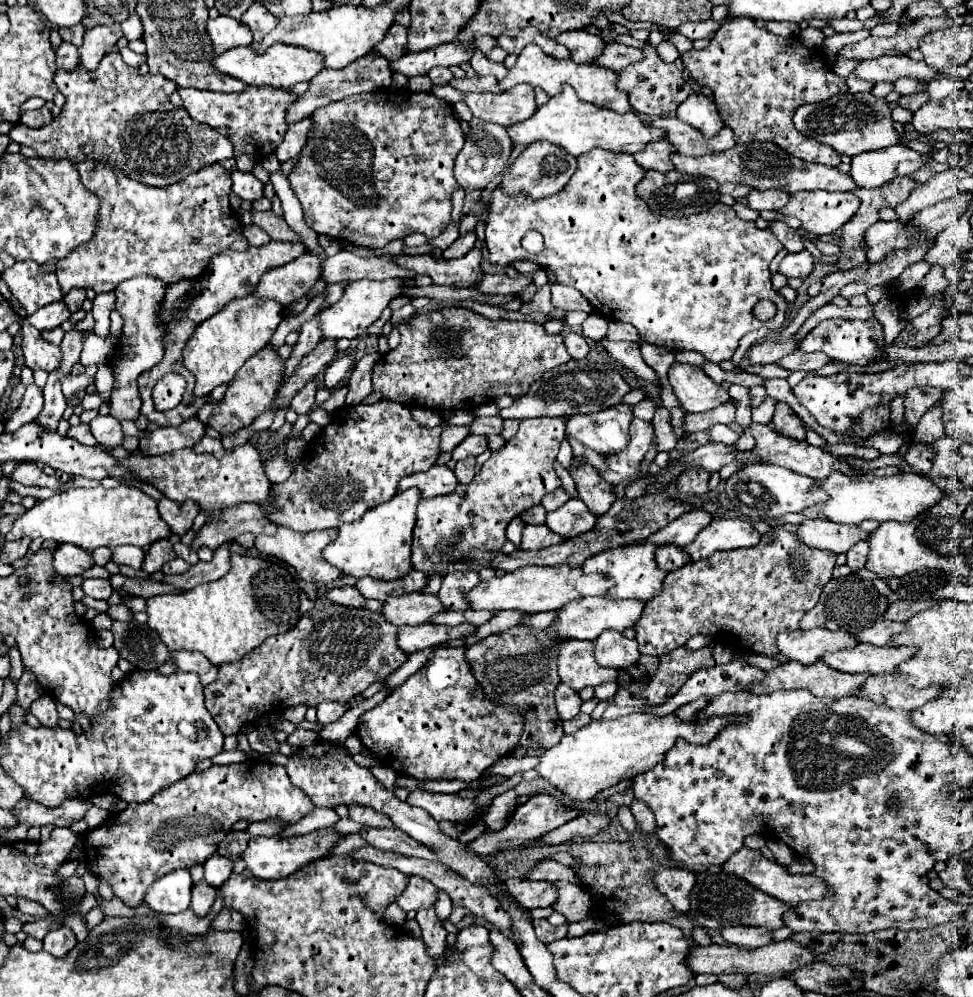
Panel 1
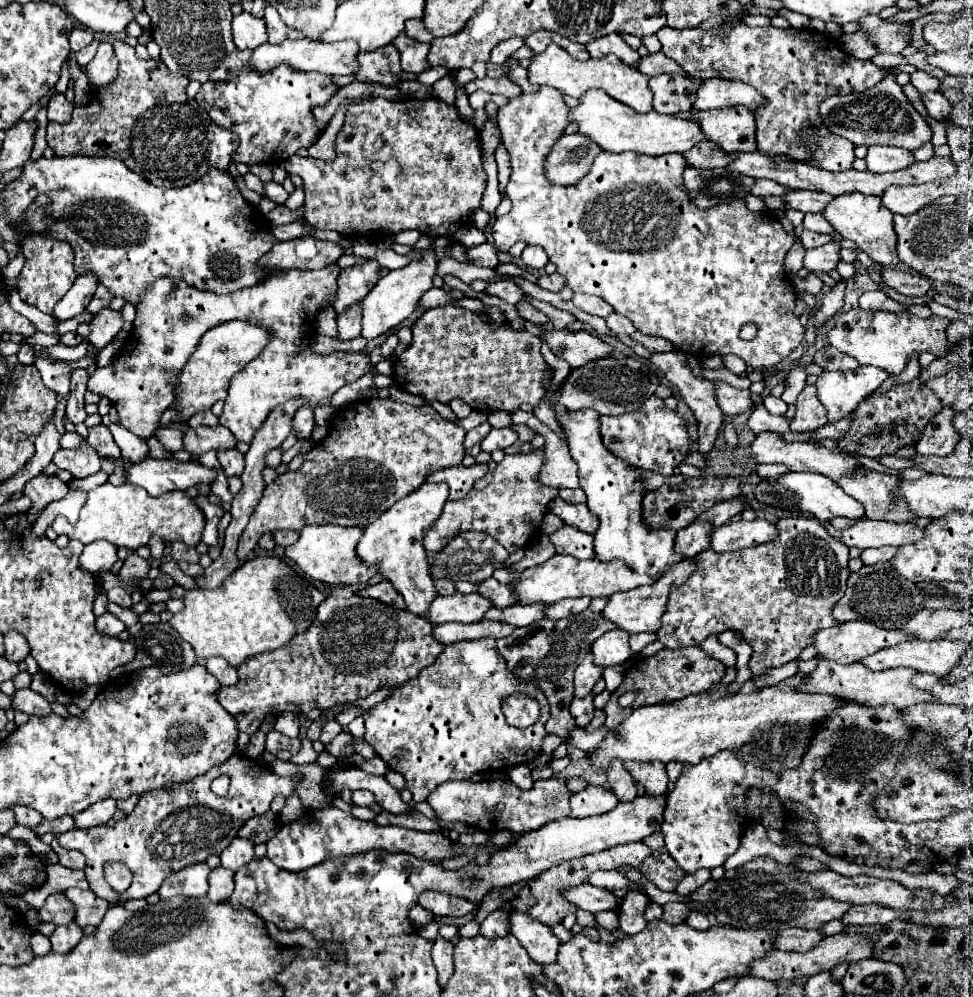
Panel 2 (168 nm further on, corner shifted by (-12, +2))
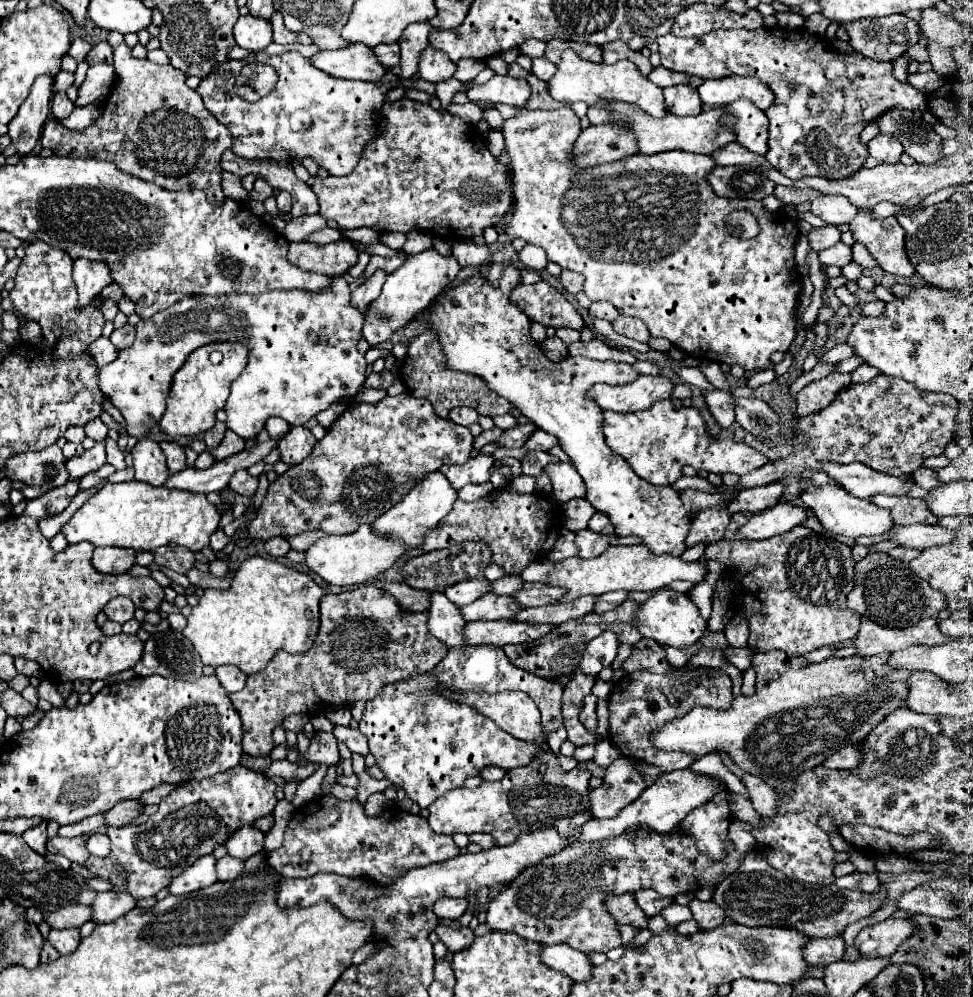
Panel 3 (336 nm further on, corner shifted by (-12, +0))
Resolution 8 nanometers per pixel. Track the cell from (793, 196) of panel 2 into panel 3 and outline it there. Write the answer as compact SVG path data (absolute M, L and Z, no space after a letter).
M821 196L813 200L811 212L827 224L849 224L857 216L859 208L849 204L843 196Z

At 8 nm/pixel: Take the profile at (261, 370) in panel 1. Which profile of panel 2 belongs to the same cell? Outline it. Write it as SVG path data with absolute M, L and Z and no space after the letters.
M337 264L321 270L287 270L233 294L201 292L181 280L159 278L145 288L137 304L137 318L125 354L113 364L97 368L87 382L87 390L107 396L117 404L123 426L139 438L149 438L159 428L161 414L173 404L171 376L181 372L201 336L209 328L233 318L259 324L269 328L273 338L261 356L233 376L223 414L219 416L219 424L229 428L237 440L251 442L269 412L279 404L293 396L305 396L311 404L319 404L371 368L365 352L319 356L309 348L309 342L305 342L315 338L315 316L321 302L325 298L329 298L329 304L335 300L339 270Z

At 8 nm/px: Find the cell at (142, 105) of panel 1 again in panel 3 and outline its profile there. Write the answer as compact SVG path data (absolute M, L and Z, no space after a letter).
M109 32L107 42L115 52L115 72L117 82L105 102L101 118L81 132L67 130L57 120L49 120L41 134L43 148L51 148L57 156L69 158L97 158L113 162L121 172L131 174L145 182L155 182L165 190L203 190L209 196L211 204L221 204L225 194L221 190L221 154L231 148L229 130L213 118L213 114L203 106L201 96L185 84L185 74L177 72L177 68L157 66L153 62L137 60L131 56L131 48L125 44L123 34Z

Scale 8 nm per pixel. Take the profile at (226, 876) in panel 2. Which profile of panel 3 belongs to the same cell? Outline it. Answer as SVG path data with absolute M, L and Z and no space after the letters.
M223 856L219 862L217 862L217 880L219 882L229 882L229 880L235 880L241 872L243 872L243 860L237 860L233 856Z

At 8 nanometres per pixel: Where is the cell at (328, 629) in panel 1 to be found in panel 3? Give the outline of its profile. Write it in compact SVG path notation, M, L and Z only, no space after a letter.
M371 584L341 594L327 594L321 598L321 626L313 648L303 654L279 652L263 672L247 678L241 692L229 694L243 720L243 752L249 756L269 756L275 746L273 730L281 726L289 714L313 716L331 706L349 708L357 700L373 700L383 686L433 670L445 658L447 650L449 648L429 632L425 612L405 612L397 600L379 586Z

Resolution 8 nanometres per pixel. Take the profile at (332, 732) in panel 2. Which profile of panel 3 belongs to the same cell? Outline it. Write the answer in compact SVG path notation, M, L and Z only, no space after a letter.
M337 726L337 728L335 728L335 738L337 738L339 742L345 742L351 752L359 752L359 754L363 754L363 756L369 754L367 736L363 736L359 730L345 728L345 726Z

